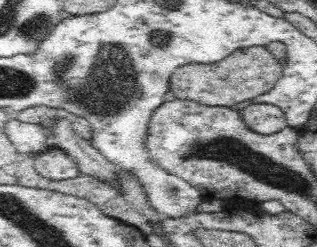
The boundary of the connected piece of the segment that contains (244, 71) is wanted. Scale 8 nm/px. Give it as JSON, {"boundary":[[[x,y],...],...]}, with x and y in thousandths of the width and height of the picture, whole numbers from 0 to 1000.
{"boundary":[[[833,182],[741,194],[688,251],[593,251],[549,279],[527,324],[527,397],[596,405],[653,433],[729,433],[845,372],[890,308],[886,255]]]}

